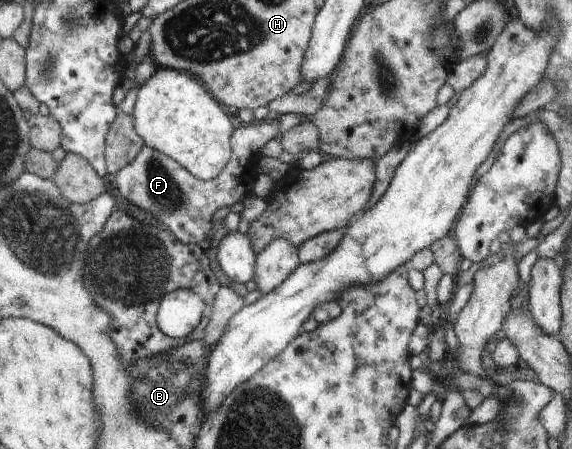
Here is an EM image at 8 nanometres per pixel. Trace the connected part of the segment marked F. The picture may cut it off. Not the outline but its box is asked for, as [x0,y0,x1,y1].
[115,120,282,245]

